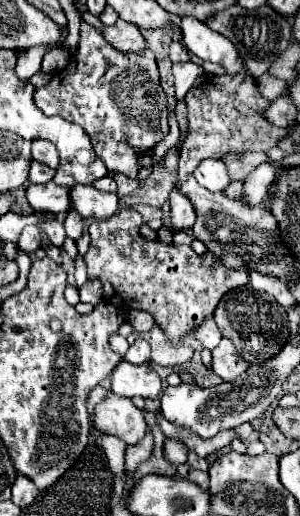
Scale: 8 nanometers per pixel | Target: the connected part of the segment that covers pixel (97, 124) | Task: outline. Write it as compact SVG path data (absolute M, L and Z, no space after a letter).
M81 23L81 41L77 57L73 57L63 71L55 73L47 87L35 89L35 105L45 115L59 115L71 123L81 125L105 167L109 171L119 171L129 177L135 177L139 171L137 155L155 147L169 133L167 97L159 85L155 55L149 49L143 53L119 53L105 43L103 35L97 29L89 27L87 23Z

